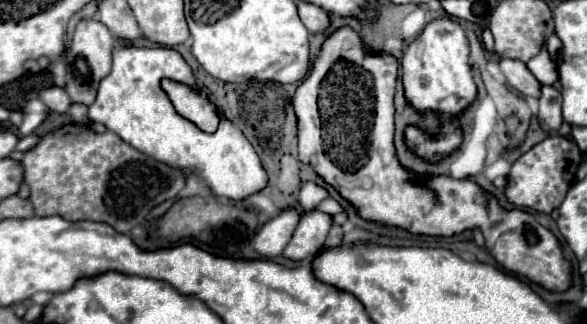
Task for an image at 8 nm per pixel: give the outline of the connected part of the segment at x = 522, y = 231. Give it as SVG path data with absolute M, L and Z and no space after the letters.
M339 27L321 45L319 55L311 63L311 73L301 81L293 95L295 113L299 119L299 161L313 165L313 169L333 185L345 199L349 199L363 219L371 219L385 225L403 227L409 233L451 237L465 229L479 227L483 231L489 253L497 263L529 281L549 289L565 291L571 285L571 263L563 259L561 245L557 237L537 223L535 215L529 211L513 209L503 211L497 199L485 193L477 183L465 179L453 179L447 175L423 177L423 183L415 183L415 173L405 169L393 147L393 93L397 79L397 59L381 53L371 53L365 49L361 37L351 27Z

